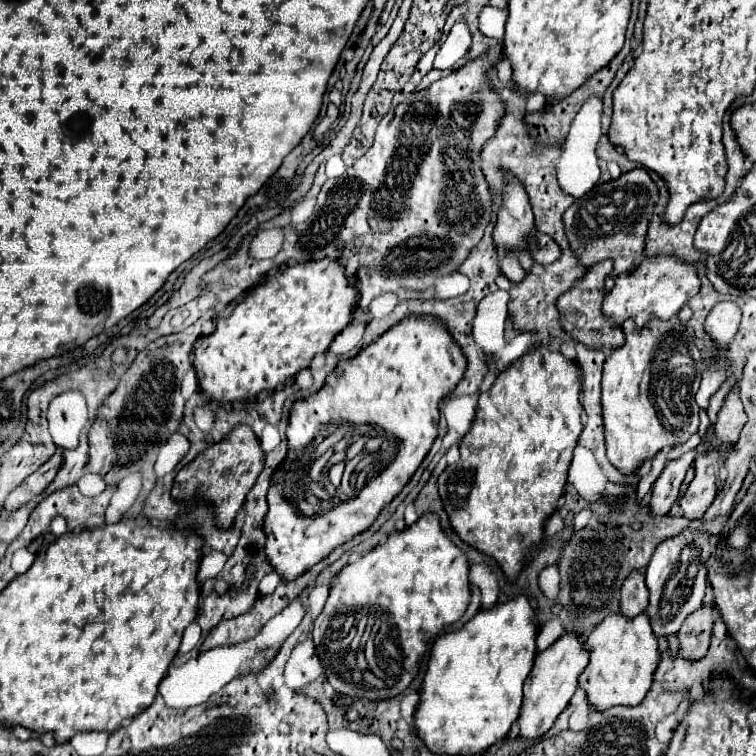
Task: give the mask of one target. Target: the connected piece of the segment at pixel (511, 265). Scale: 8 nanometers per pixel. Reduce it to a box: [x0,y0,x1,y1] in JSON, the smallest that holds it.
[501,256,525,284]

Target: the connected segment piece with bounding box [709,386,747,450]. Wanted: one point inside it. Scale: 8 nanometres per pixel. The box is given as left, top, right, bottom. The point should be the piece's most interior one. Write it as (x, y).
(731, 418)

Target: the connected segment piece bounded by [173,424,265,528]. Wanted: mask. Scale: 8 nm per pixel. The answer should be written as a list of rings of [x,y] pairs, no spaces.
[[[237,424],[221,442],[205,448],[201,454],[195,456],[195,460],[185,464],[177,472],[173,484],[173,498],[191,500],[193,496],[197,496],[213,502],[217,512],[217,524],[221,528],[227,528],[233,524],[239,508],[245,502],[245,496],[249,494],[259,472],[263,470],[263,464],[265,454],[261,450],[259,438],[247,424]]]

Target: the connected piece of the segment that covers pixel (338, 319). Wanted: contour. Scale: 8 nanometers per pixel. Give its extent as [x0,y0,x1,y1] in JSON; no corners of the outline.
[195,258,359,402]

